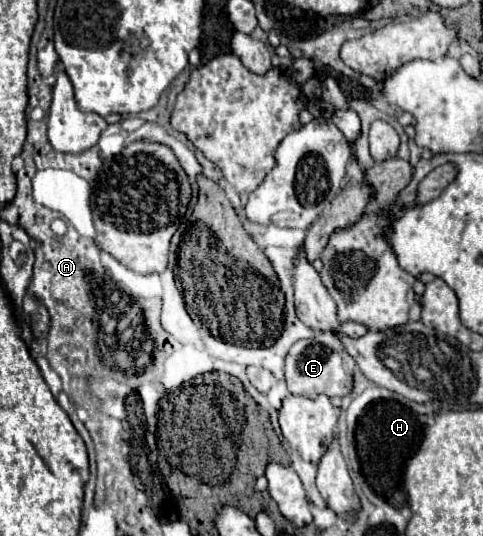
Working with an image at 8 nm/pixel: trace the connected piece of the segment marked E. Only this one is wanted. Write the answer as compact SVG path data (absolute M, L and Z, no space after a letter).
M317 332L307 340L299 340L291 346L285 358L285 380L289 392L307 398L315 398L317 394L327 394L329 398L347 396L353 388L353 370L355 360L347 352L341 352L341 342L333 332Z

